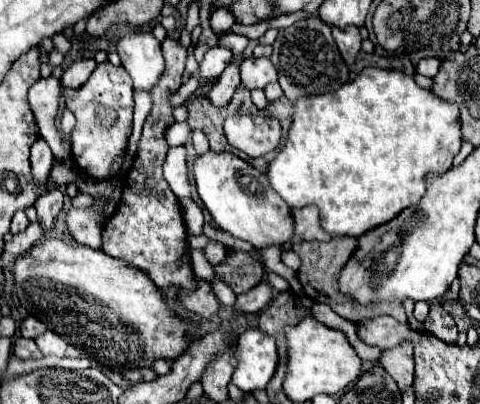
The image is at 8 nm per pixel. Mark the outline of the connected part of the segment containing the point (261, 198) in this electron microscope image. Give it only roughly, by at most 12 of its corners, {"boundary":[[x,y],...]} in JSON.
{"boundary":[[228,151],[196,155],[198,195],[258,249],[292,235],[266,175]]}

